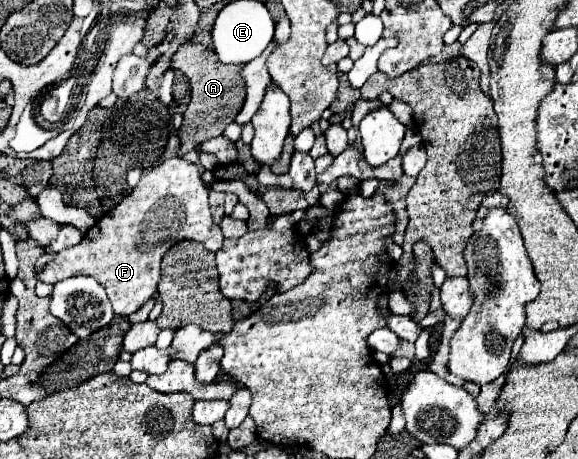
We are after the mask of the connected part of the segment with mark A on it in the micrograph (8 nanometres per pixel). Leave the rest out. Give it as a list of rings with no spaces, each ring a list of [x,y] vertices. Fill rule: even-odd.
[[[187,40],[179,44],[177,52],[171,58],[171,66],[181,70],[191,82],[191,102],[183,114],[183,124],[179,128],[181,150],[179,156],[195,150],[201,142],[217,138],[227,124],[231,124],[245,100],[245,82],[239,74],[241,66],[221,64],[217,56],[201,42]]]

